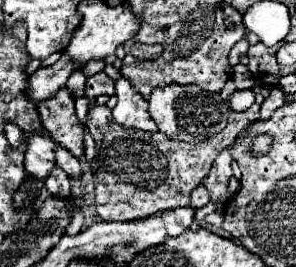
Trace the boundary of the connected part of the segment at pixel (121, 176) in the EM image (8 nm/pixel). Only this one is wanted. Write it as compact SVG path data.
M253 104L245 112L229 110L225 128L201 144L187 144L169 140L161 132L145 132L137 128L123 128L111 120L107 106L95 106L89 110L87 128L95 138L95 158L91 162L95 178L97 214L101 220L135 220L145 218L161 210L189 206L189 194L207 176L215 156L229 146L239 130L259 118L259 104Z

